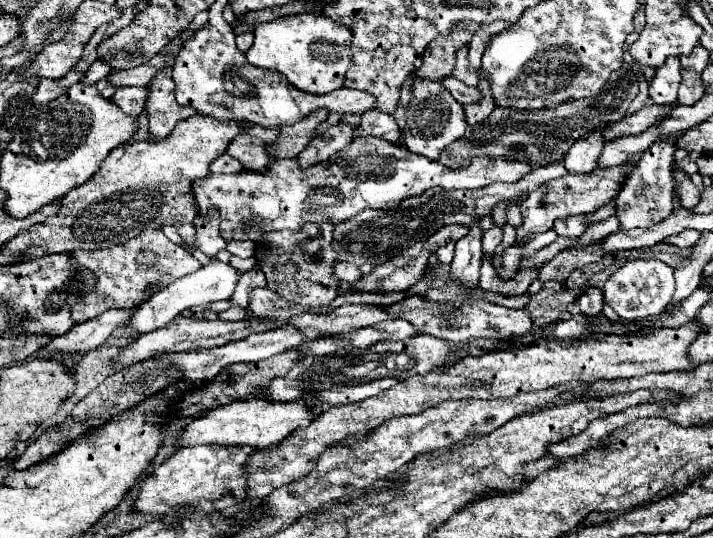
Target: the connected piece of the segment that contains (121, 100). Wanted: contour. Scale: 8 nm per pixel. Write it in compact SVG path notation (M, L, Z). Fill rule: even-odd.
M134 86L118 88L116 94L112 96L112 100L120 106L120 110L128 112L130 116L140 116L140 112L146 106L146 98L148 98L148 90L146 88L134 88Z

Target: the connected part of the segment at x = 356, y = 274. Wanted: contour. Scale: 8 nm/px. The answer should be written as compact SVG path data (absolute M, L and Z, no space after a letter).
M340 262L340 264L336 266L336 276L338 276L338 280L344 280L344 282L350 282L350 284L356 284L356 282L362 278L362 272L358 270L356 264Z

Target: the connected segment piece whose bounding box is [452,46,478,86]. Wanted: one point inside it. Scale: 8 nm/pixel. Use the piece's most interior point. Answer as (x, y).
(462, 71)

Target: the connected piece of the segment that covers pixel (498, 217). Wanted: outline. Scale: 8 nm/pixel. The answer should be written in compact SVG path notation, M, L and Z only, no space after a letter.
M504 200L504 202L496 204L496 208L492 210L492 218L494 218L496 226L504 226L506 224L506 208L510 204L520 204L520 200Z

